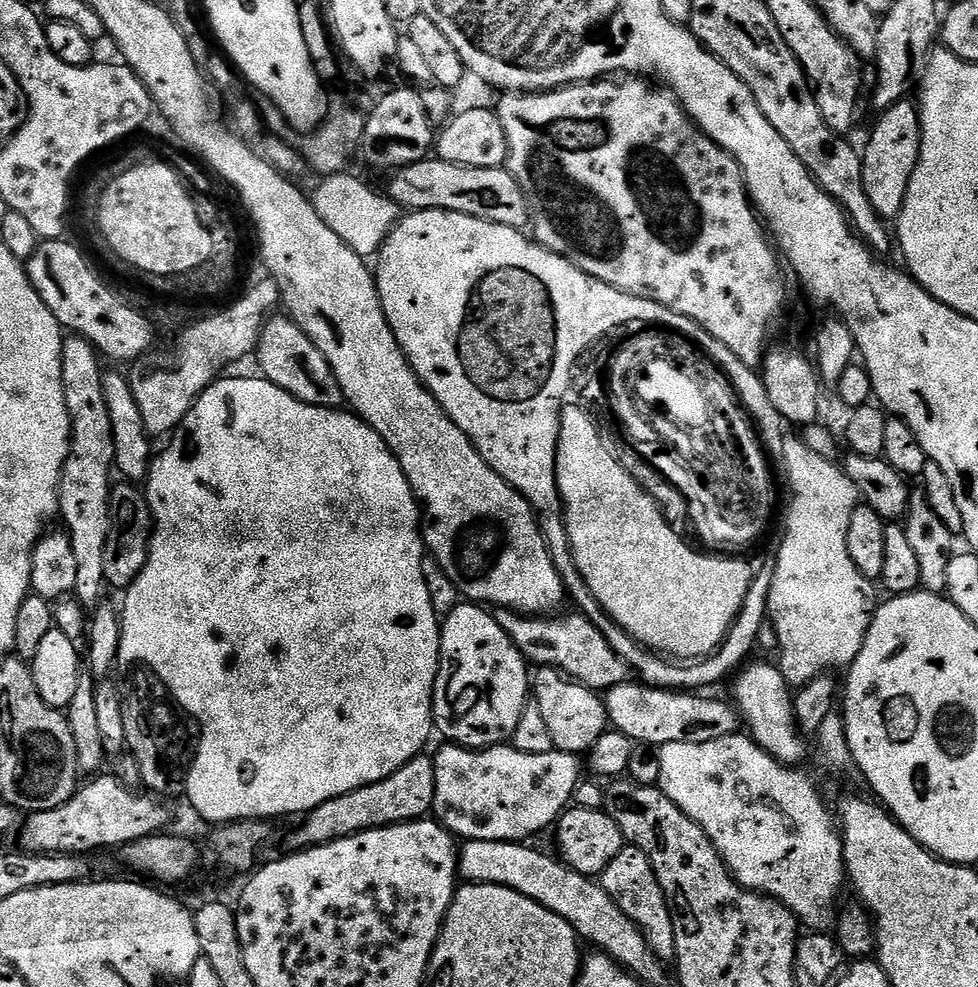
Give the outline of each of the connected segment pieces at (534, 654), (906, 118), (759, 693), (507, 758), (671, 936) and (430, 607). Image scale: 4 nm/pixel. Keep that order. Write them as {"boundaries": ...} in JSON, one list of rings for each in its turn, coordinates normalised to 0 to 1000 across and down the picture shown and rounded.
{"boundaries":[[[[507,616],[507,629],[536,664],[537,670],[552,677],[567,677],[591,693],[598,693],[606,699],[621,699],[633,693],[643,692],[642,673],[628,663],[624,650],[616,646],[616,638],[607,634],[598,624],[584,622],[533,622],[522,616]]],[[[928,99],[919,101],[899,114],[900,123],[893,128],[888,138],[888,147],[881,150],[881,188],[885,193],[885,201],[890,201],[890,209],[894,209],[896,216],[906,225],[915,224],[919,220],[926,205],[930,180],[941,159],[941,111],[930,102]]],[[[766,672],[752,686],[752,716],[755,718],[763,738],[769,741],[769,746],[773,749],[770,751],[776,757],[786,762],[792,770],[800,774],[817,775],[819,773],[817,770],[822,766],[823,747],[816,744],[811,698],[803,691],[802,684],[792,672],[768,673]]],[[[451,753],[451,758],[444,762],[444,780],[446,781],[446,795],[444,796],[444,817],[442,823],[451,831],[453,838],[461,843],[463,847],[471,852],[476,851],[522,851],[525,853],[536,853],[539,847],[548,847],[555,839],[563,840],[577,826],[579,820],[586,814],[589,798],[595,792],[593,786],[593,774],[590,763],[570,762],[567,760],[558,764],[538,764],[531,762],[528,757],[519,754],[509,754],[506,758],[473,758],[471,754]]],[[[640,857],[632,865],[632,869],[628,869],[628,873],[624,873],[624,877],[620,877],[620,881],[613,884],[611,895],[618,899],[620,906],[624,906],[624,910],[628,910],[628,914],[632,914],[634,921],[656,942],[667,965],[680,975],[690,974],[691,928],[687,917],[683,914],[683,908],[679,905],[677,894],[673,894],[673,886],[669,886],[669,877],[661,864],[655,859]]],[[[222,384],[198,407],[198,411],[185,428],[182,440],[175,443],[176,451],[168,459],[161,461],[151,476],[149,487],[149,502],[151,511],[155,515],[157,534],[155,537],[155,553],[151,557],[151,568],[141,582],[141,586],[129,597],[131,604],[125,611],[125,650],[123,651],[124,666],[131,669],[144,669],[152,673],[164,684],[164,689],[173,697],[175,708],[197,730],[204,733],[203,741],[207,745],[202,750],[200,767],[192,785],[190,807],[196,814],[196,819],[209,831],[214,831],[217,837],[235,835],[239,831],[273,831],[278,827],[299,827],[302,823],[314,825],[319,823],[329,813],[337,813],[337,809],[346,809],[350,804],[358,804],[358,800],[366,800],[370,796],[378,796],[382,792],[391,792],[391,788],[399,788],[415,772],[430,765],[435,761],[434,753],[444,746],[444,730],[442,728],[442,708],[446,698],[446,684],[450,678],[450,637],[451,625],[446,623],[444,610],[440,606],[440,598],[436,594],[434,585],[434,569],[436,556],[431,542],[431,512],[425,506],[425,498],[419,492],[411,472],[405,467],[405,461],[395,452],[393,445],[383,438],[375,428],[356,415],[343,413],[322,413],[303,405],[292,395],[280,391],[275,385],[229,385]]]]}

